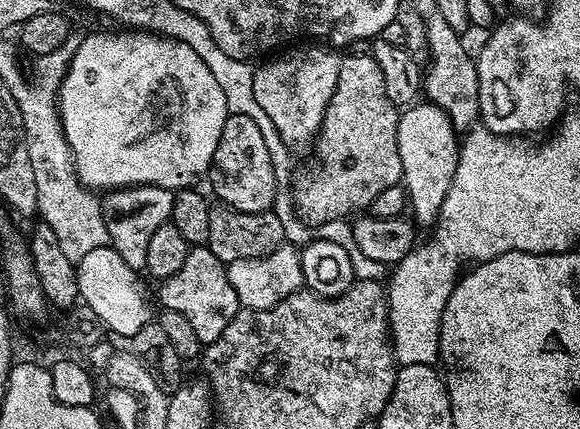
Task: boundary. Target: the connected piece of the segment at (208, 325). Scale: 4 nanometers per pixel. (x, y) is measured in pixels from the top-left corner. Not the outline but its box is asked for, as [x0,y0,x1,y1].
[159,245,242,344]

